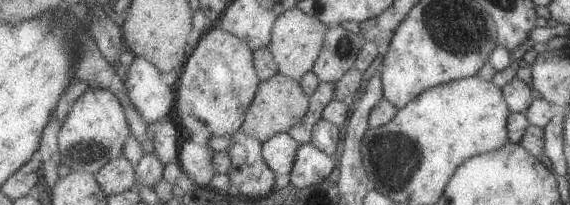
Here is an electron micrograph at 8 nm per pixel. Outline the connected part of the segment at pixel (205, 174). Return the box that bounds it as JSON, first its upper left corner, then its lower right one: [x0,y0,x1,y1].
[180,140,219,186]

